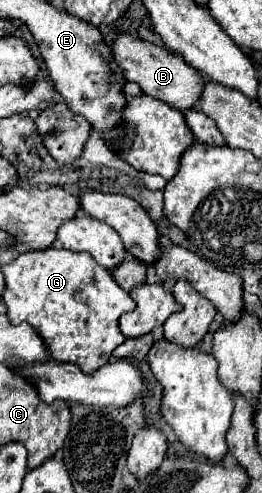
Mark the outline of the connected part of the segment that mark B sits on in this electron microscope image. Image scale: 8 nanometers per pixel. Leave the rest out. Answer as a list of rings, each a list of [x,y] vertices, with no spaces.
[[[119,35],[111,49],[113,49],[113,57],[117,59],[117,65],[123,69],[127,81],[141,85],[145,95],[161,99],[181,111],[193,109],[199,103],[205,79],[201,77],[199,71],[195,71],[191,65],[187,65],[181,59],[181,55],[171,53],[165,47],[157,47],[153,43],[147,43],[143,39],[131,37],[131,35]]]

